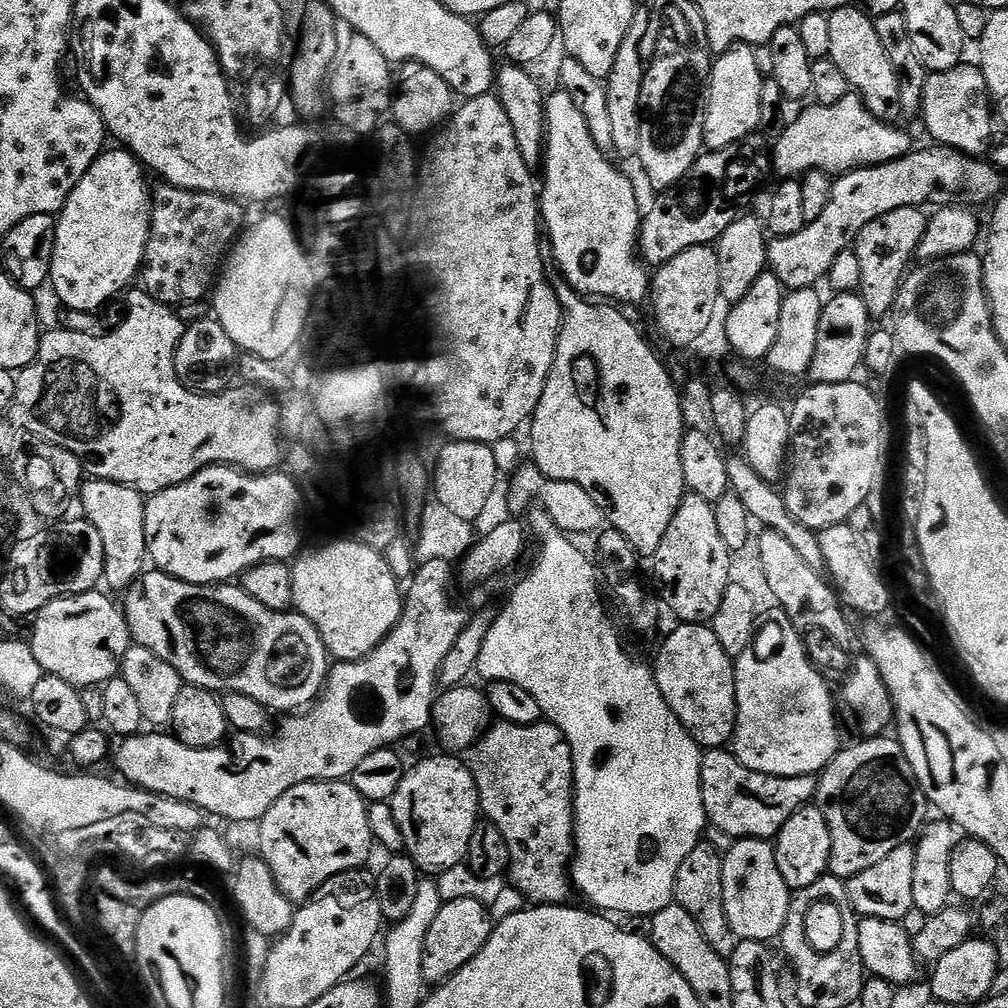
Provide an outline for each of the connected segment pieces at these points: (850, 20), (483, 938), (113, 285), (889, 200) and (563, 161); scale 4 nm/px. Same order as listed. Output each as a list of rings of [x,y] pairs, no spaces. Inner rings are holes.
[[[853,6],[834,9],[828,16],[828,21],[830,22],[830,50],[827,59],[832,60],[834,66],[842,70],[842,74],[846,74],[849,89],[864,99],[864,104],[870,110],[870,114],[874,114],[874,118],[885,122],[895,121],[895,116],[901,115],[898,78],[894,74],[894,66],[890,66],[890,58],[886,58],[886,49],[882,46],[882,41],[878,39],[875,19],[863,7]]]
[[[462,898],[461,901],[441,903],[438,914],[434,918],[434,926],[430,926],[430,934],[426,934],[426,942],[422,950],[422,974],[429,985],[439,986],[449,980],[462,966],[466,966],[486,946],[492,937],[493,917],[489,909],[474,898]]]
[[[105,151],[92,163],[70,198],[66,198],[64,209],[58,213],[50,288],[56,291],[57,298],[72,312],[98,311],[107,300],[114,299],[120,291],[123,293],[132,279],[137,279],[144,263],[148,227],[152,224],[153,193],[150,188],[148,192],[144,165],[131,152],[119,151]]]
[[[931,146],[932,148],[924,148],[913,150],[906,156],[900,156],[897,160],[891,160],[885,164],[874,164],[863,168],[854,168],[850,172],[845,172],[843,176],[835,177],[832,181],[832,189],[830,190],[830,202],[826,205],[826,210],[822,210],[822,214],[818,214],[818,218],[808,221],[802,230],[798,230],[798,234],[790,234],[789,236],[777,236],[768,240],[768,268],[783,282],[785,289],[795,290],[797,288],[816,288],[817,285],[827,277],[830,266],[834,262],[834,258],[838,258],[838,254],[849,251],[855,245],[856,240],[862,234],[862,230],[866,230],[866,226],[870,226],[870,222],[874,222],[874,218],[882,218],[882,214],[890,214],[890,210],[902,210],[903,208],[920,208],[924,204],[932,203],[932,206],[977,206],[976,204],[991,205],[1005,191],[1005,177],[1000,170],[988,163],[985,159],[975,156],[968,156],[965,152],[960,152],[956,148],[946,148],[943,146]]]
[[[556,90],[553,96],[551,93],[547,97],[544,105],[544,127],[544,180],[542,176],[538,203],[540,218],[546,229],[546,240],[547,243],[548,240],[552,243],[552,256],[556,259],[561,274],[568,279],[572,290],[581,297],[603,298],[621,305],[640,304],[643,300],[645,303],[650,296],[650,272],[638,259],[642,207],[636,201],[635,186],[608,161],[609,157],[598,146],[594,146],[594,138],[590,138],[586,118],[582,118],[582,110],[578,110],[570,94]]]

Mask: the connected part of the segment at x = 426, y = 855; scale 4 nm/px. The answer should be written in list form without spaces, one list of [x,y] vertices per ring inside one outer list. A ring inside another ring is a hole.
[[[439,754],[432,756],[429,760],[424,760],[421,764],[416,764],[407,769],[398,786],[398,790],[391,798],[392,809],[398,830],[404,839],[404,852],[416,863],[416,868],[425,877],[437,878],[444,871],[450,870],[459,864],[464,864],[467,852],[470,850],[471,838],[477,825],[481,823],[482,813],[480,810],[480,795],[478,786],[472,777],[471,767],[464,764],[463,759],[452,754]]]

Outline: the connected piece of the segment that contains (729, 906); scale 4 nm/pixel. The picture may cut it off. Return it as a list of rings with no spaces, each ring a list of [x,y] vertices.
[[[736,840],[722,859],[722,902],[737,941],[775,941],[786,926],[794,895],[778,871],[775,847],[766,840]]]

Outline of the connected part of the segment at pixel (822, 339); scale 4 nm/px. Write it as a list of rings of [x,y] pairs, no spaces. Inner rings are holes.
[[[838,292],[824,300],[820,319],[818,346],[808,368],[807,379],[812,384],[837,384],[857,379],[856,371],[864,364],[864,355],[873,317],[866,310],[866,302],[855,292]],[[830,297],[830,298],[829,298]],[[869,327],[869,328],[868,328]]]

